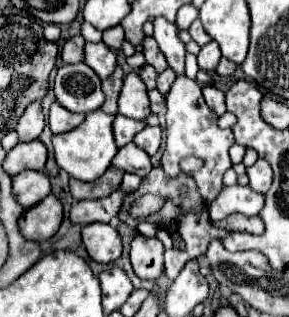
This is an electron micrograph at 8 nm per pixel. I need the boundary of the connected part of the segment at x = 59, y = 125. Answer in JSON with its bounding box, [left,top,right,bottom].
[49,102,85,134]

